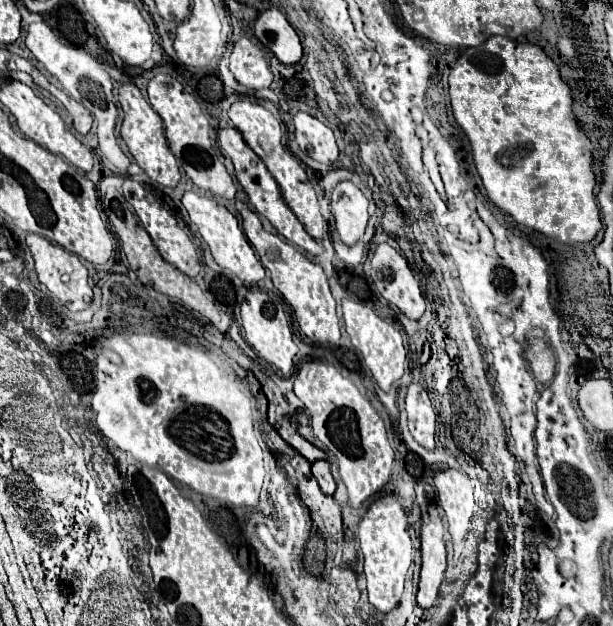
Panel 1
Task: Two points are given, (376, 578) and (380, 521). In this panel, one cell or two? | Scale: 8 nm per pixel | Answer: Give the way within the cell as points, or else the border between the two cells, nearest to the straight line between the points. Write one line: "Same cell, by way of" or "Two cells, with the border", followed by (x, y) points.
Same cell, by way of (380, 578), (390, 563), (397, 557)

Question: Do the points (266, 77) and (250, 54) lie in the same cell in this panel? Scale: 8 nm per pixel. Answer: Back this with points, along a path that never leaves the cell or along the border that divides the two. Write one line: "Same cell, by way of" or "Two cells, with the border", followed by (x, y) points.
Same cell, by way of (259, 64)

